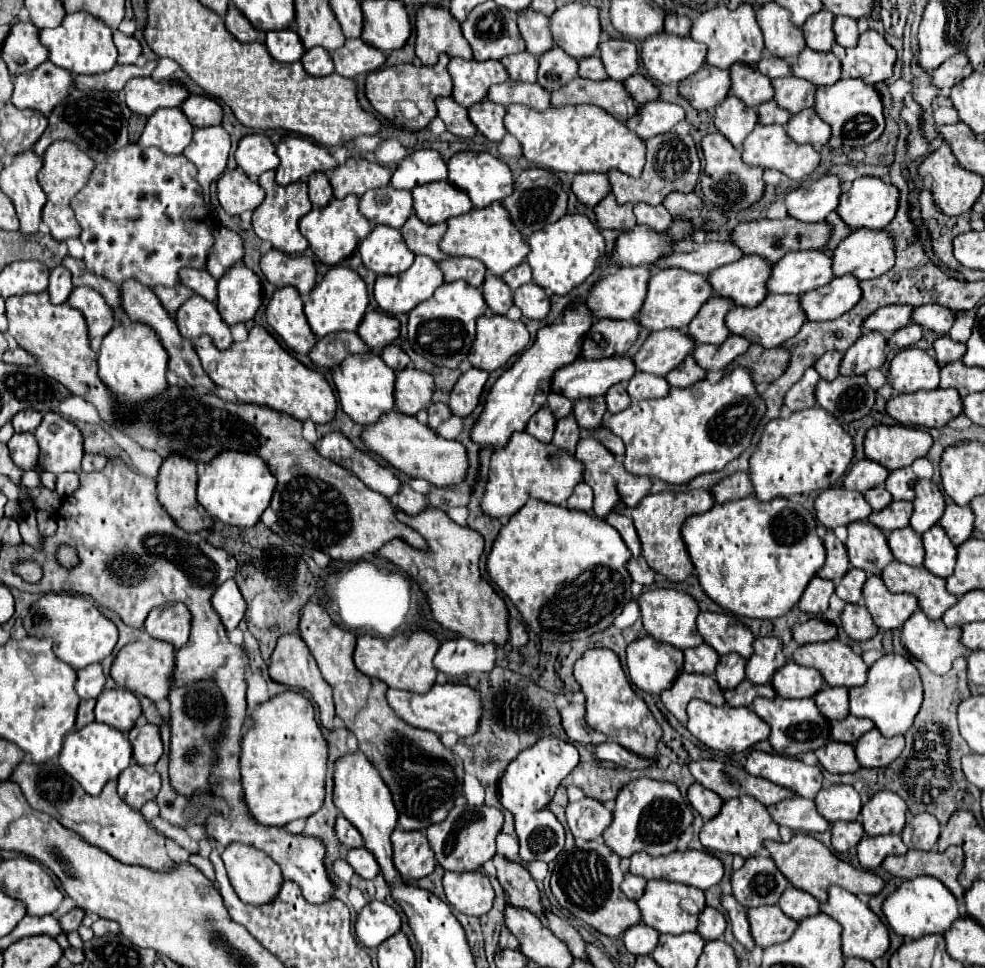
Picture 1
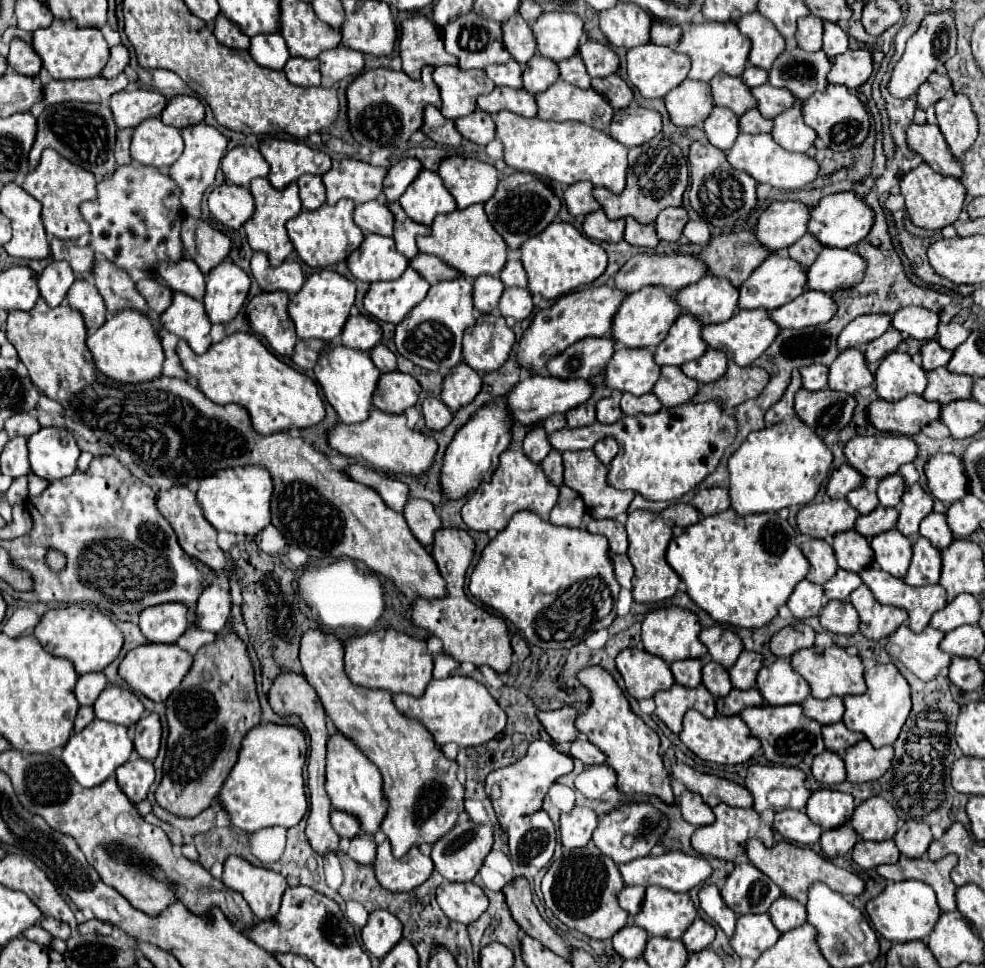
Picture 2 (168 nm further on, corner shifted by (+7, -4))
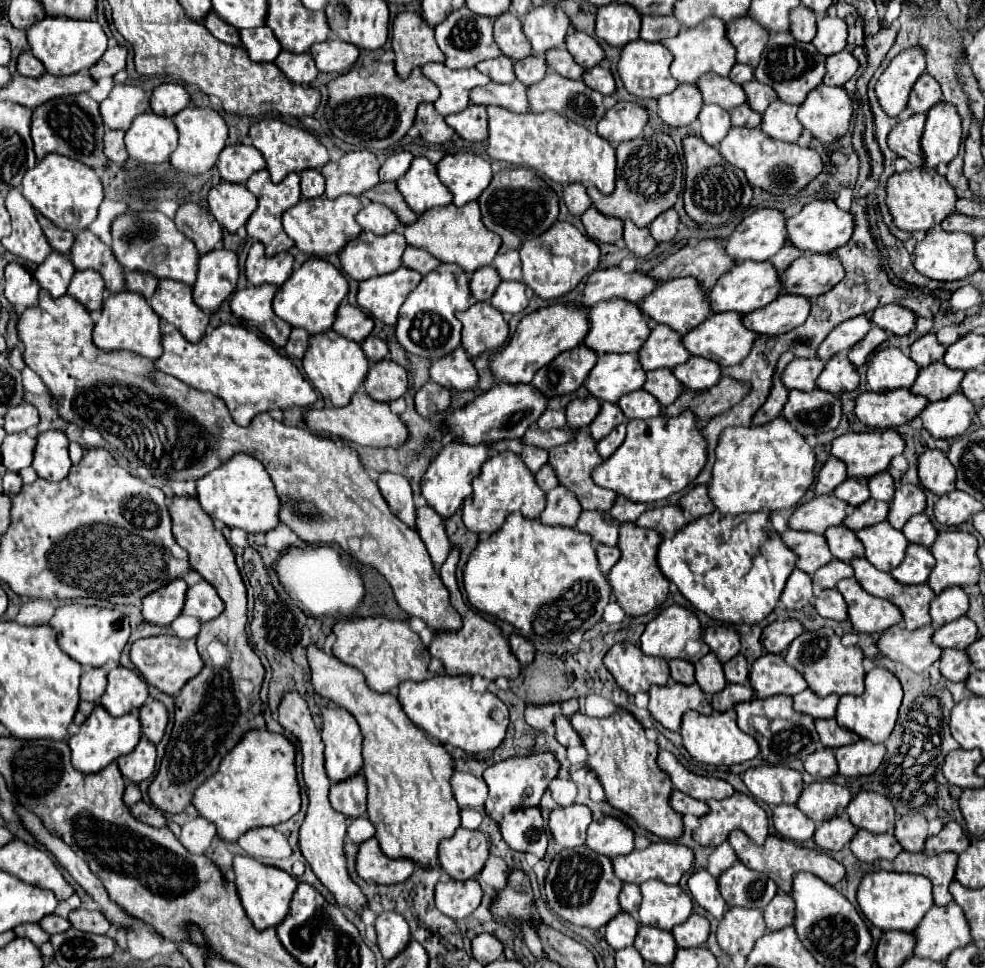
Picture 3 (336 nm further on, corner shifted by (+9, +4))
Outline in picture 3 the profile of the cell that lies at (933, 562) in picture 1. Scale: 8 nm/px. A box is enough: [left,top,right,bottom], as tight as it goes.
[890,543,936,585]

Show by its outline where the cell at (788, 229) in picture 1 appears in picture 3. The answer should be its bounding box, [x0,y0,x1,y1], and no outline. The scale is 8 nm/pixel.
[650,239,736,289]

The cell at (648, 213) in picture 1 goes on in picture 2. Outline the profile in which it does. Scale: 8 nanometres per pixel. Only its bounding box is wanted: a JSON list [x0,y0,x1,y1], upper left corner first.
[624,217,658,249]

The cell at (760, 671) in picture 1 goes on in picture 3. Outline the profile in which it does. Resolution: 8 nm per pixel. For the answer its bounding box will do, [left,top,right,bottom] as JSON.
[724,653,748,683]

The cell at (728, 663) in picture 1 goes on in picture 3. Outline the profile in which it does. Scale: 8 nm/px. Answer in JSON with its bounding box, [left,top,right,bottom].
[694,653,728,695]

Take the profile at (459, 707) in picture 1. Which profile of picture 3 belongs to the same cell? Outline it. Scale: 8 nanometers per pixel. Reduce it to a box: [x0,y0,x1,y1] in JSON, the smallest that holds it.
[398,675,506,753]

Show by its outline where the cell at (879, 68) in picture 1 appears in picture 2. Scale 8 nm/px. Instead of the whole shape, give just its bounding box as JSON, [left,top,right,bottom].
[828,49,872,89]

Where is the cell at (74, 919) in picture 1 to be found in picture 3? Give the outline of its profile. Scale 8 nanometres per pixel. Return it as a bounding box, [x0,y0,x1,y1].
[40,913,70,935]

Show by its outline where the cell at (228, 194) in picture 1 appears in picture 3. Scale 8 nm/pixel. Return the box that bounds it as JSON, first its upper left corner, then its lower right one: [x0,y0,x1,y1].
[208,181,256,233]

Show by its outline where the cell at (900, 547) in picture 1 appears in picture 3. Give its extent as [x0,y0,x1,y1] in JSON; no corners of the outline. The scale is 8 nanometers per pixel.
[856,521,908,571]

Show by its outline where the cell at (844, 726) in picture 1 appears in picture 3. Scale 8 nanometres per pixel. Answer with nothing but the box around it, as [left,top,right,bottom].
[816,719,860,749]

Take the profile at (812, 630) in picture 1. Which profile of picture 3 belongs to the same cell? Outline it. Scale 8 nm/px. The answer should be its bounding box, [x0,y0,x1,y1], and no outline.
[762,619,804,653]

